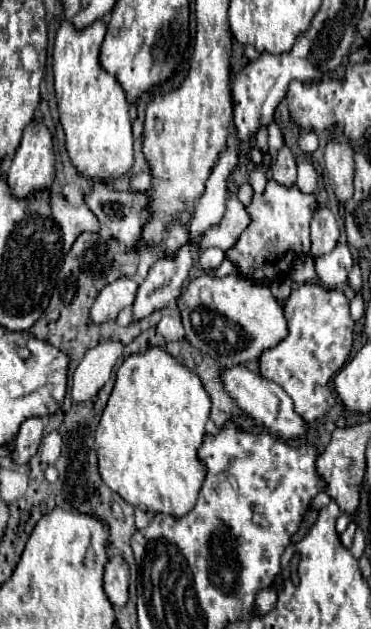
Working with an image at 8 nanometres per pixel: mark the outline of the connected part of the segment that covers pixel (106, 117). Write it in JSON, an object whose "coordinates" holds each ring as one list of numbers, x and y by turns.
{"coordinates":[[61,21,61,29,55,37,53,47,53,73,55,73,55,97,59,109,59,121,65,133,65,147,69,159,77,173,91,181,115,181,133,167,133,137,131,137,131,121,129,121,129,103,117,79,109,75,99,65,99,47,105,37,105,23,95,21,83,31,77,31,69,21]]}

